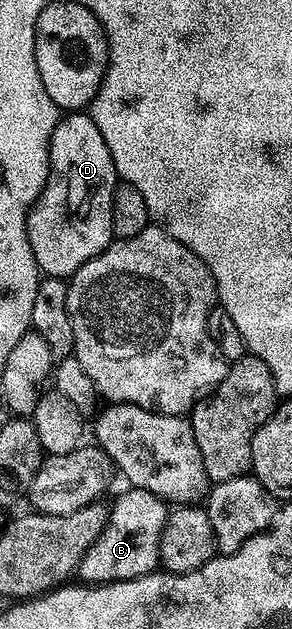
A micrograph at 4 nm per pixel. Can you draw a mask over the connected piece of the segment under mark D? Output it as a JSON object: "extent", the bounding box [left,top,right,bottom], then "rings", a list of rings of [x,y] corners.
{"extent":[27,112,117,279],"rings":[[[71,112],[60,117],[51,137],[51,171],[47,177],[41,196],[31,208],[27,218],[27,231],[33,256],[37,260],[40,271],[48,278],[70,279],[84,264],[93,260],[110,246],[113,241],[113,192],[117,185],[117,175],[113,156],[109,156],[109,148],[97,124],[93,124],[90,113]]]}

